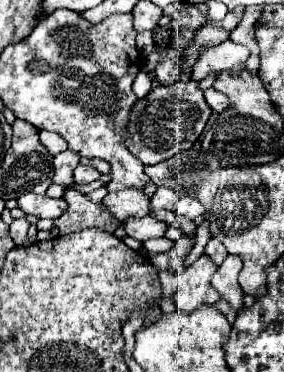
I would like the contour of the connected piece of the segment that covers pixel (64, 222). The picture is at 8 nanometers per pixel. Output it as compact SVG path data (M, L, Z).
M65 188L63 200L67 202L67 210L63 216L55 218L53 224L59 228L59 234L73 234L85 228L97 228L105 232L115 232L117 226L121 224L107 208L103 202L93 202L89 196L81 194L75 188Z

